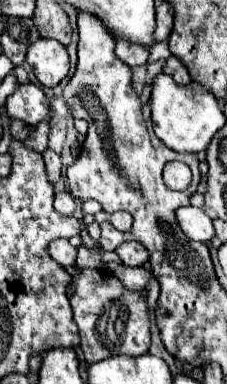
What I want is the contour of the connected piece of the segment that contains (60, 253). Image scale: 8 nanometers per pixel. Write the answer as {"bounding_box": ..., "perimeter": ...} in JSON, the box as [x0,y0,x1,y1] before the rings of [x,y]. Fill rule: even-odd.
{"bounding_box":[47,239,77,267],"perimeter":[[[55,239],[49,243],[47,247],[49,255],[63,267],[73,267],[75,265],[75,257],[77,257],[77,249],[67,241],[67,239]]]}

